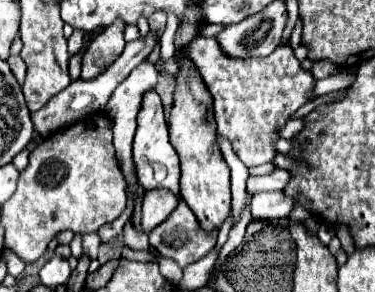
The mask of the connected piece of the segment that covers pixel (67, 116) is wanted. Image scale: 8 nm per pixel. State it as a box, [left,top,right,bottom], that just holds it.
[31,32,159,138]

